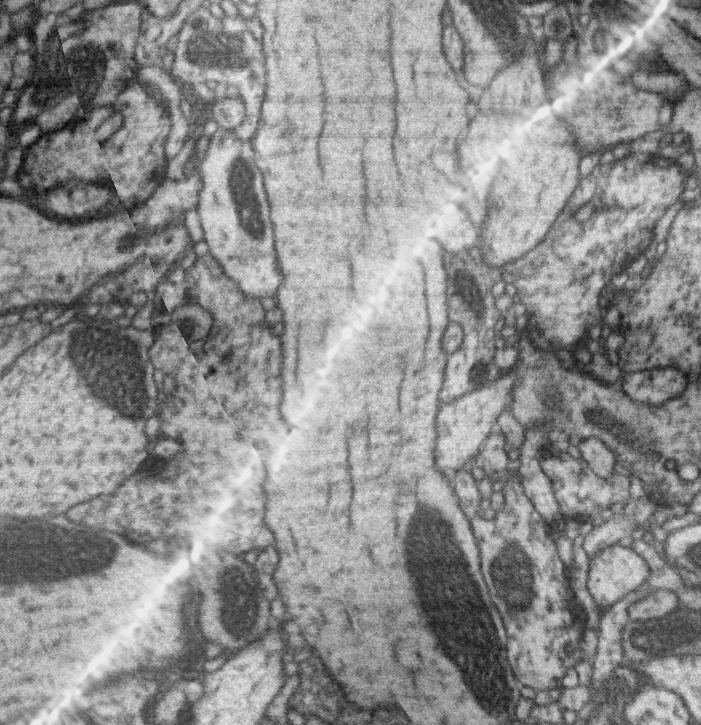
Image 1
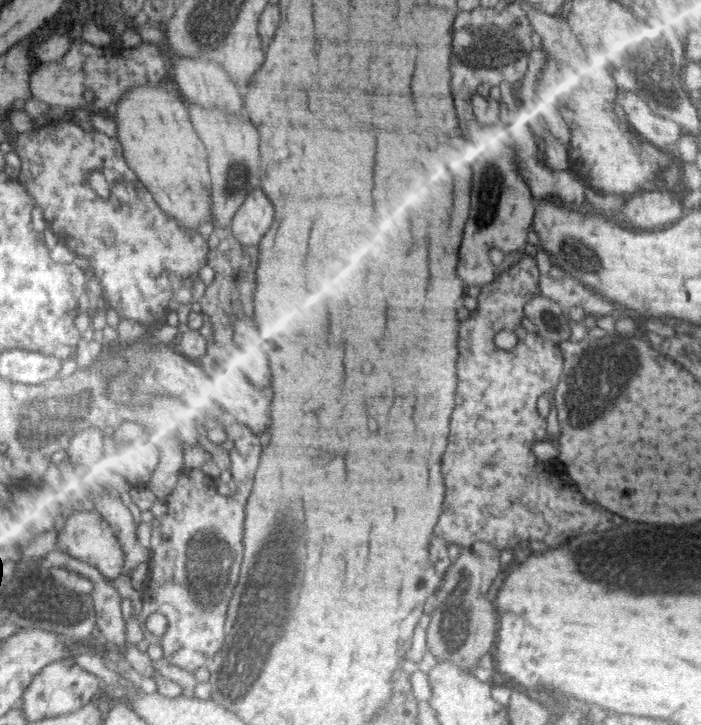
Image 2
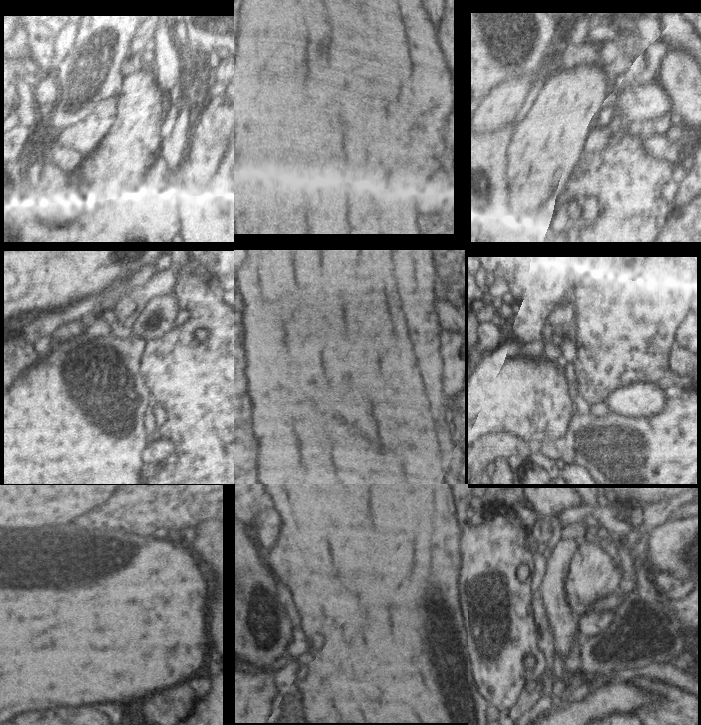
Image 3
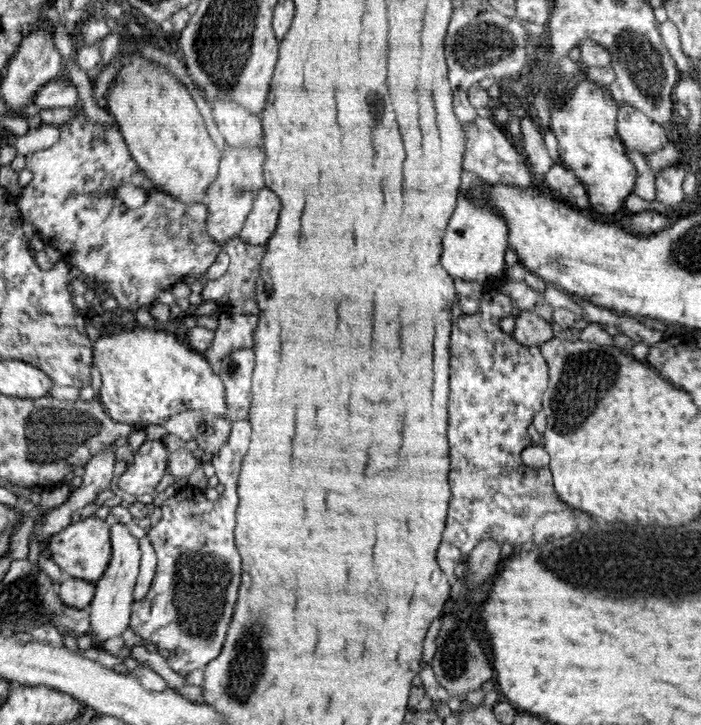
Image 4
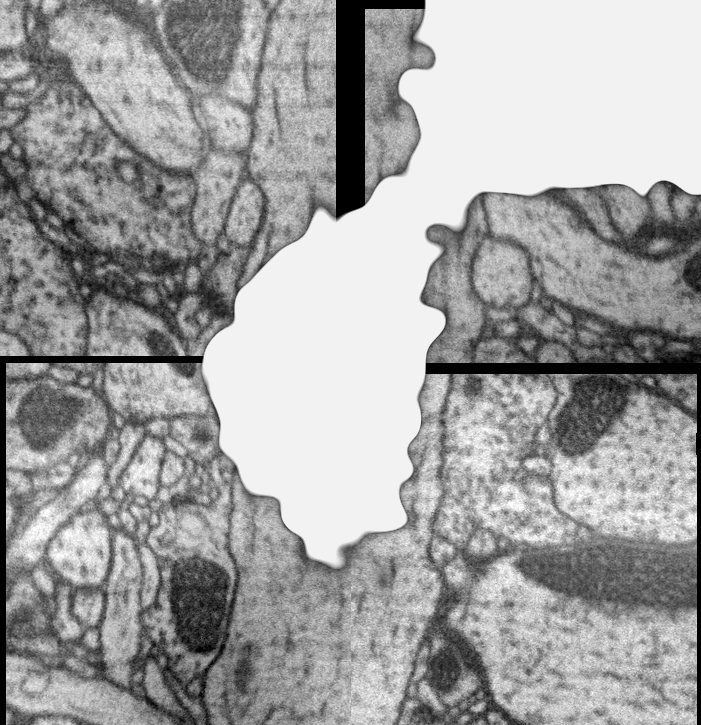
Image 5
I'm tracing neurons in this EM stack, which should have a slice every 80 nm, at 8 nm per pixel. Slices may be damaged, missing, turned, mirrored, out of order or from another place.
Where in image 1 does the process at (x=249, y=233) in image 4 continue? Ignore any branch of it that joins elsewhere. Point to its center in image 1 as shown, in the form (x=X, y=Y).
(x=454, y=233)

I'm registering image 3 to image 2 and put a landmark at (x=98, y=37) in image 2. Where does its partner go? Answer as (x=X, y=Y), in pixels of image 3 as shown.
(x=612, y=22)

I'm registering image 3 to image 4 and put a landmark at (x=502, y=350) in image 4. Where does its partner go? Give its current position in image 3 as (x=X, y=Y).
(x=192, y=340)

